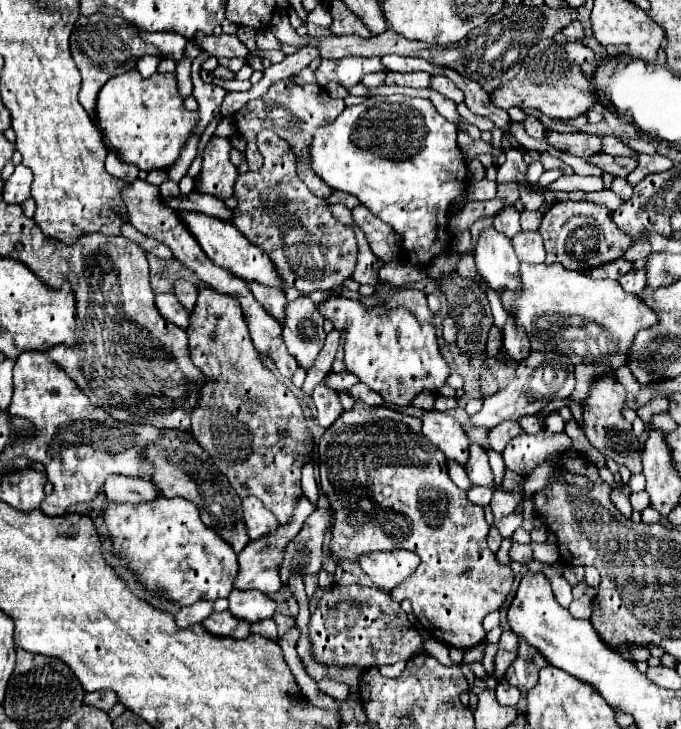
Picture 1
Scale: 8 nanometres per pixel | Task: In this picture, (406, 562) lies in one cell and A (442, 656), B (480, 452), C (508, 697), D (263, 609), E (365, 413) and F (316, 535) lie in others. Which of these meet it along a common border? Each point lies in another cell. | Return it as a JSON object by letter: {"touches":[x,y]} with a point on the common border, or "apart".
{"A":"apart","B":"apart","C":"apart","D":"apart","E":{"touches":[395,550]},"F":"apart"}

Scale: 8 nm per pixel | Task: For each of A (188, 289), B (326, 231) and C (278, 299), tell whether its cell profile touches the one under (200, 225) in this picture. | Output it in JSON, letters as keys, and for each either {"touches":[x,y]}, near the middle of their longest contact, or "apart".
{"A":"apart","B":{"touches":[262,250]},"C":{"touches":[265,285]}}

